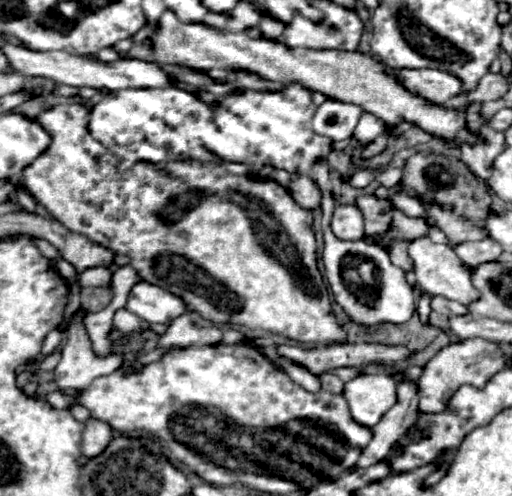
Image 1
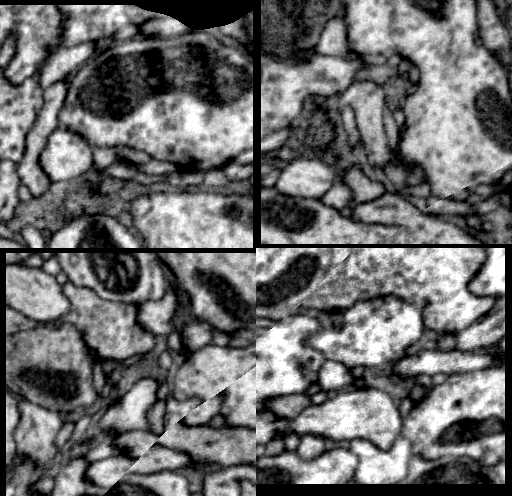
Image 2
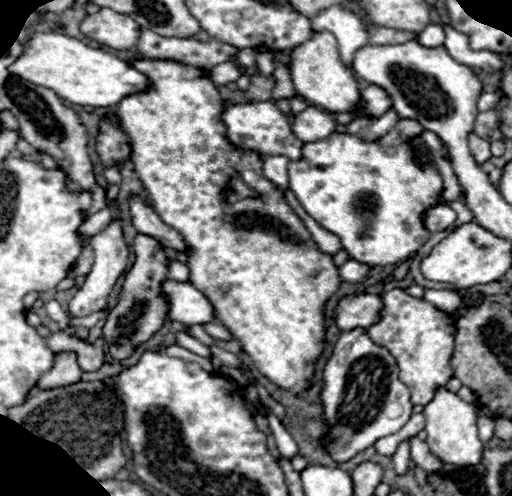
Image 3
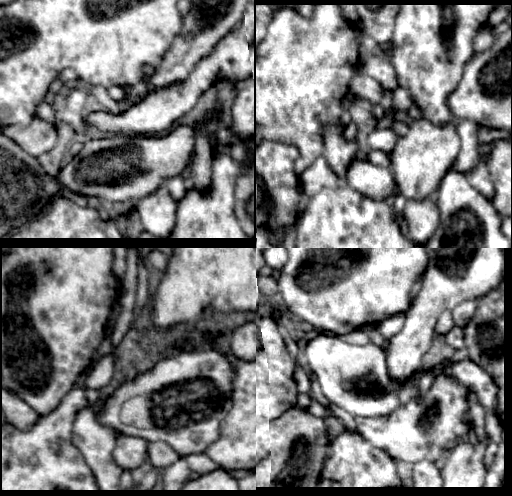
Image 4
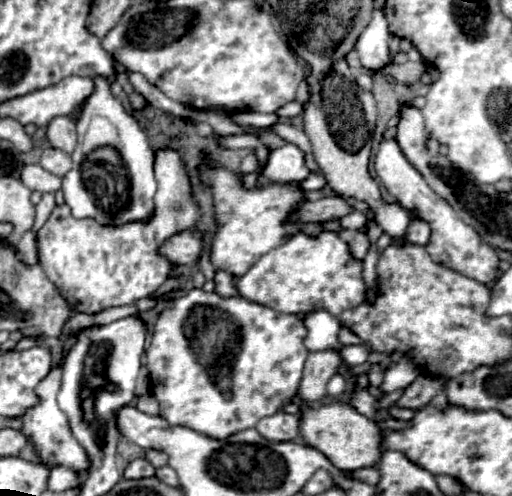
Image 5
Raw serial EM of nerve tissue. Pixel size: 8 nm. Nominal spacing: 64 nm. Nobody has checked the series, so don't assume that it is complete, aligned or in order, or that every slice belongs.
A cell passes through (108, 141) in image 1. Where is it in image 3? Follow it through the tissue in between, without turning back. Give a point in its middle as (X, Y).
(260, 125)

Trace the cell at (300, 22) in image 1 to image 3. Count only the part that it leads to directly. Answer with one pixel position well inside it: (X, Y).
(480, 148)

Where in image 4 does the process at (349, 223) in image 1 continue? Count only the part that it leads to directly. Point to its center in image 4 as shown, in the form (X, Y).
(247, 341)

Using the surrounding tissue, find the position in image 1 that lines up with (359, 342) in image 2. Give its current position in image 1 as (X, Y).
(162, 114)

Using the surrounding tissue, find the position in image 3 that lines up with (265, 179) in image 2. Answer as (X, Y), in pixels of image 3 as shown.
(209, 326)

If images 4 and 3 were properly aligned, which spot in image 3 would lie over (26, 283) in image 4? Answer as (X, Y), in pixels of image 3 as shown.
(169, 458)

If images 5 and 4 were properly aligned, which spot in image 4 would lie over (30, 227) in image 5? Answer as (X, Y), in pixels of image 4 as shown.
(225, 482)

